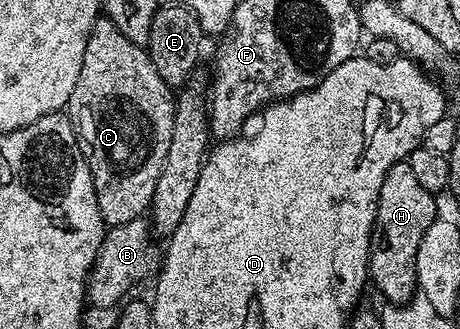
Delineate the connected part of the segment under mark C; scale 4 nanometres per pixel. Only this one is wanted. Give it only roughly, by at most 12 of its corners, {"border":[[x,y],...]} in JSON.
{"border":[[96,19],[66,115],[105,225],[141,219],[173,89]]}

